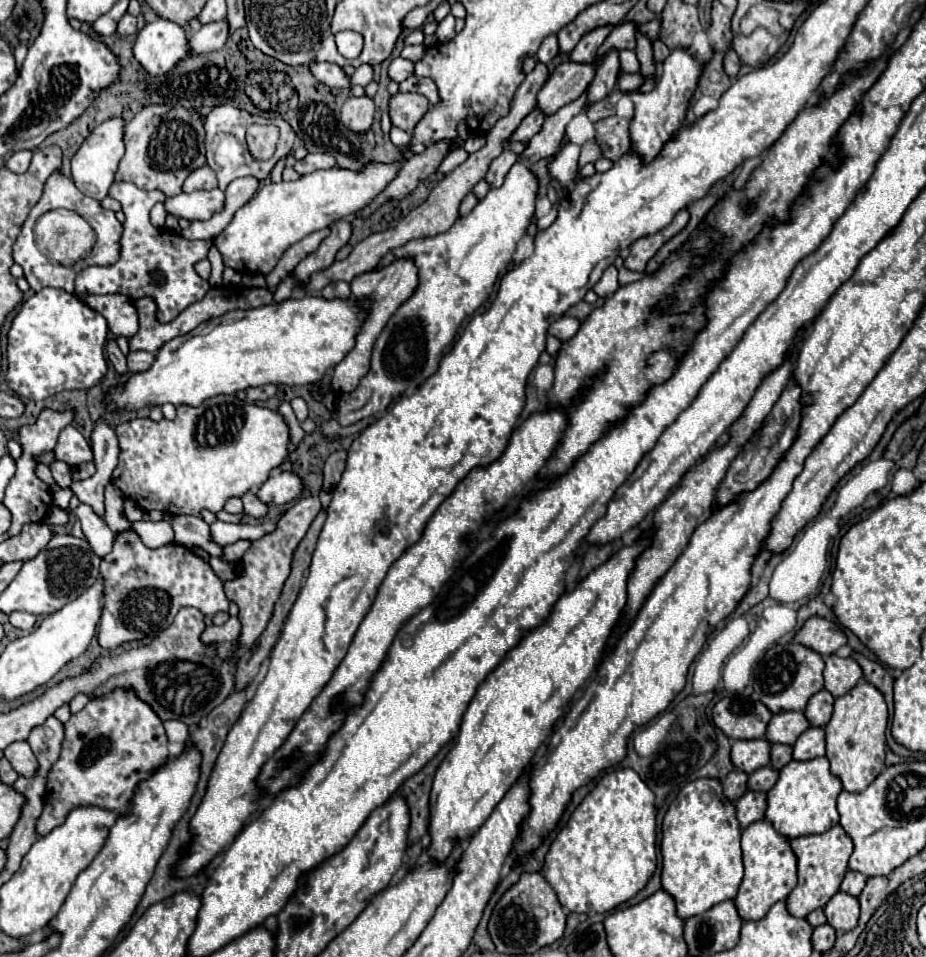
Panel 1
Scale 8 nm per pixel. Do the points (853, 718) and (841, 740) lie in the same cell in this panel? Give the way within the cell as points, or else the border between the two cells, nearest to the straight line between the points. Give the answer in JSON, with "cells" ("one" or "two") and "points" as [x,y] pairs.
{"cells":"one","points":[[847,729]]}

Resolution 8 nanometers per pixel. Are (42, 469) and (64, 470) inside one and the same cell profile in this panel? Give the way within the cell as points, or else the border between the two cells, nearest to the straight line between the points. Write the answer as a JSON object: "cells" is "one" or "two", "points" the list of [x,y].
{"cells":"two","points":[[50,467],[53,479],[55,479],[55,483],[57,483],[57,485],[59,485],[59,487],[62,487],[63,489]]}

